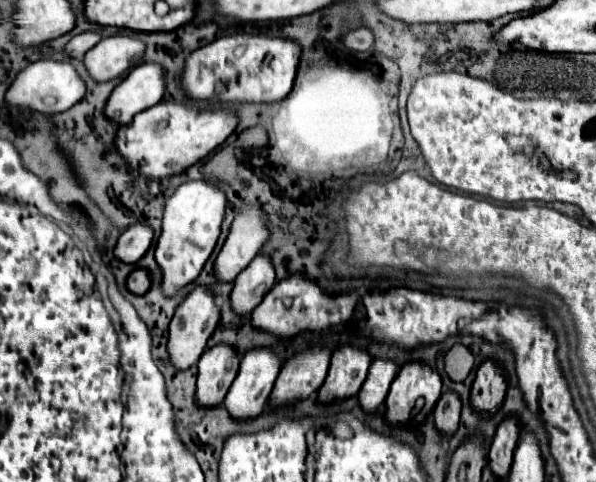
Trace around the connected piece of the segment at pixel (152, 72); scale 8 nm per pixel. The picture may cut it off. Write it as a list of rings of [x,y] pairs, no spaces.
[[[140,63],[110,95],[106,103],[106,115],[116,123],[126,125],[136,113],[160,103],[164,93],[166,79],[162,65]]]

